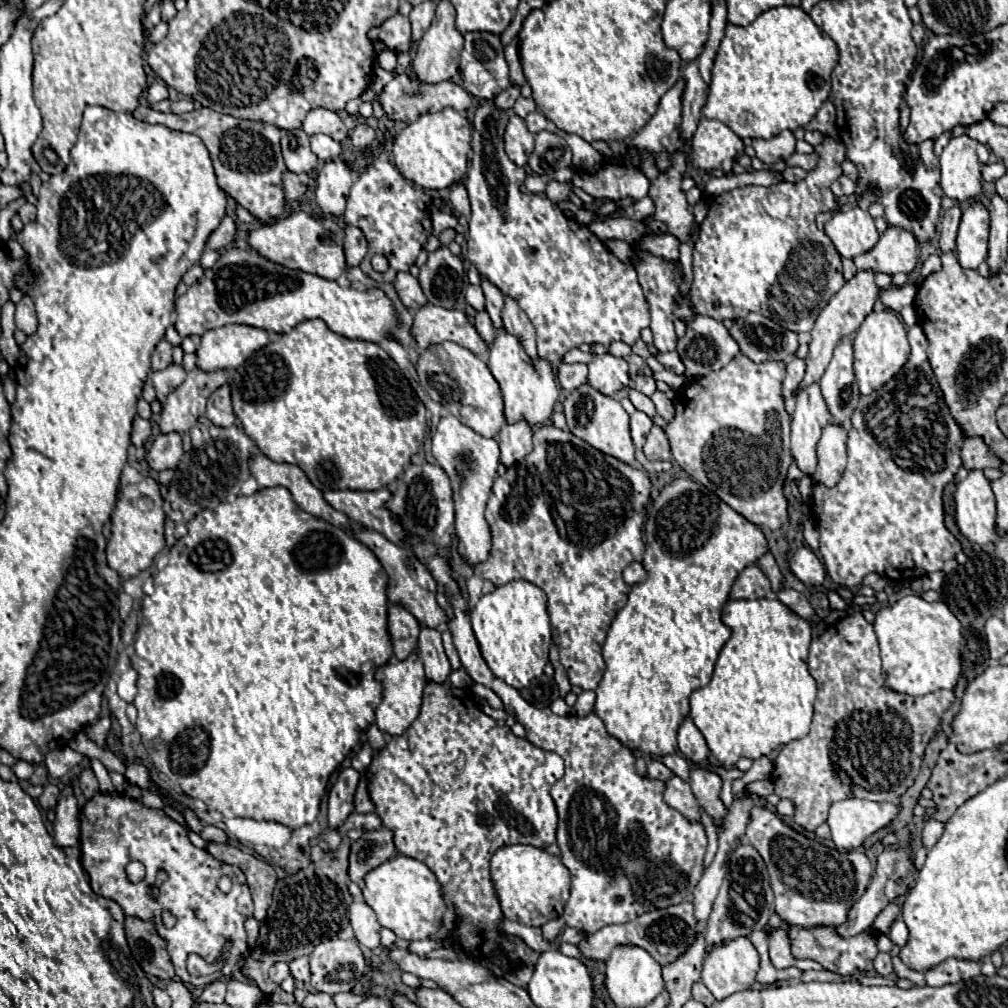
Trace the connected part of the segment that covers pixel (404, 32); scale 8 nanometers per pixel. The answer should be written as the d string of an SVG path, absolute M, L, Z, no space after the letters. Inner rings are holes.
M396 14L392 18L388 18L382 24L380 30L380 40L388 46L388 50L392 52L408 52L412 42L410 42L410 20L408 16Z

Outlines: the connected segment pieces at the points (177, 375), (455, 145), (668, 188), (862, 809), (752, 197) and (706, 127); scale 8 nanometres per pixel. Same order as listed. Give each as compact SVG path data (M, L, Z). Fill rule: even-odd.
M170 364L170 366L164 368L164 370L152 372L150 378L152 378L152 382L154 382L158 400L164 402L166 396L184 382L184 376L186 376L186 370L182 368L182 364Z
M454 108L436 114L424 114L396 134L392 156L400 174L426 190L442 190L464 178L468 168L468 150L472 140L472 124Z
M680 152L672 154L672 168L666 174L660 174L650 184L650 198L656 204L654 220L662 220L668 224L670 234L674 234L680 242L686 242L694 224L692 206L688 206L684 192L680 190L680 180L686 170L686 160Z
M846 798L846 800L840 800L840 802L830 806L826 824L830 826L830 836L832 836L834 844L836 844L836 848L854 850L854 848L860 848L864 844L864 840L870 838L874 832L878 832L884 826L888 826L896 818L896 812L898 812L898 804Z
M824 138L824 142L814 148L814 152L818 154L818 164L800 182L794 184L778 182L776 186L770 188L744 186L720 194L708 204L708 214L702 222L700 236L694 246L694 262L692 262L694 282L688 296L696 314L712 316L716 320L724 318L736 320L740 316L746 316L748 312L760 312L762 316L768 316L782 328L792 330L796 334L812 330L820 310L844 284L842 258L836 252L828 234L816 226L816 216L820 212L838 210L838 198L832 194L830 184L838 176L842 176L840 164L846 160L844 144L838 138ZM770 192L784 192L784 196L790 200L790 214L786 220L772 218L762 208L760 200Z
M702 118L690 138L690 160L698 170L732 170L732 160L744 150L742 140L722 122Z

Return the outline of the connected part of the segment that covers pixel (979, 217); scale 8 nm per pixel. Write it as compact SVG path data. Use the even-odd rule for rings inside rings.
M972 202L962 212L956 252L964 268L978 268L988 256L988 222L990 214L982 202Z

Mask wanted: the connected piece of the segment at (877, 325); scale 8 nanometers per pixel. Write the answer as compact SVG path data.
M874 310L856 330L852 350L854 350L854 376L860 386L860 392L872 394L874 390L880 390L908 360L910 344L906 338L904 322L892 310L882 312Z

